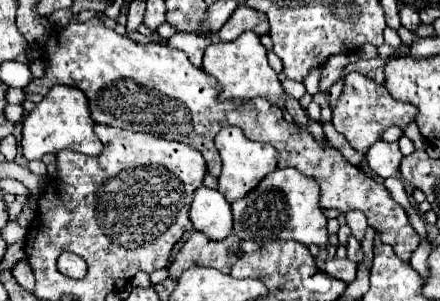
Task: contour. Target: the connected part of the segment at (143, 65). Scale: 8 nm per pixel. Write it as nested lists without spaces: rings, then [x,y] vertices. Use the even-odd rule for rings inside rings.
[[[100,18],[88,22],[70,22],[68,28],[56,30],[46,44],[46,58],[50,68],[44,78],[32,80],[26,88],[30,92],[46,94],[56,84],[80,88],[90,102],[92,118],[96,124],[118,126],[124,130],[154,134],[164,140],[184,142],[200,150],[208,172],[220,176],[220,154],[214,146],[214,136],[224,126],[240,126],[250,140],[266,142],[278,152],[278,168],[296,168],[312,176],[320,184],[322,208],[338,208],[342,212],[362,210],[368,224],[380,232],[384,244],[390,244],[400,260],[410,262],[412,252],[420,244],[420,236],[410,226],[406,210],[388,196],[388,190],[352,166],[334,146],[318,144],[314,136],[294,122],[286,122],[282,110],[268,100],[260,100],[260,112],[254,102],[220,102],[220,84],[204,70],[190,64],[184,52],[160,44],[136,44],[128,36],[120,36],[106,28]]]

